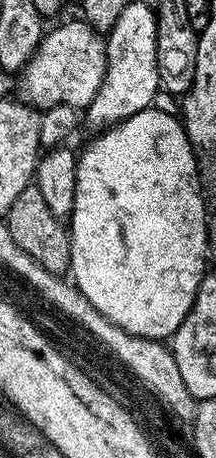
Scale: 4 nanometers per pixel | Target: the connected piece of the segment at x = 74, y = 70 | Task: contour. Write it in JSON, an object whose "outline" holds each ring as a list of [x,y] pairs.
{"outline":[[[83,19],[66,21],[47,32],[38,45],[38,50],[17,78],[22,88],[21,100],[41,111],[57,105],[70,105],[82,111],[96,99],[100,83],[106,74],[106,43],[98,32]]]}

